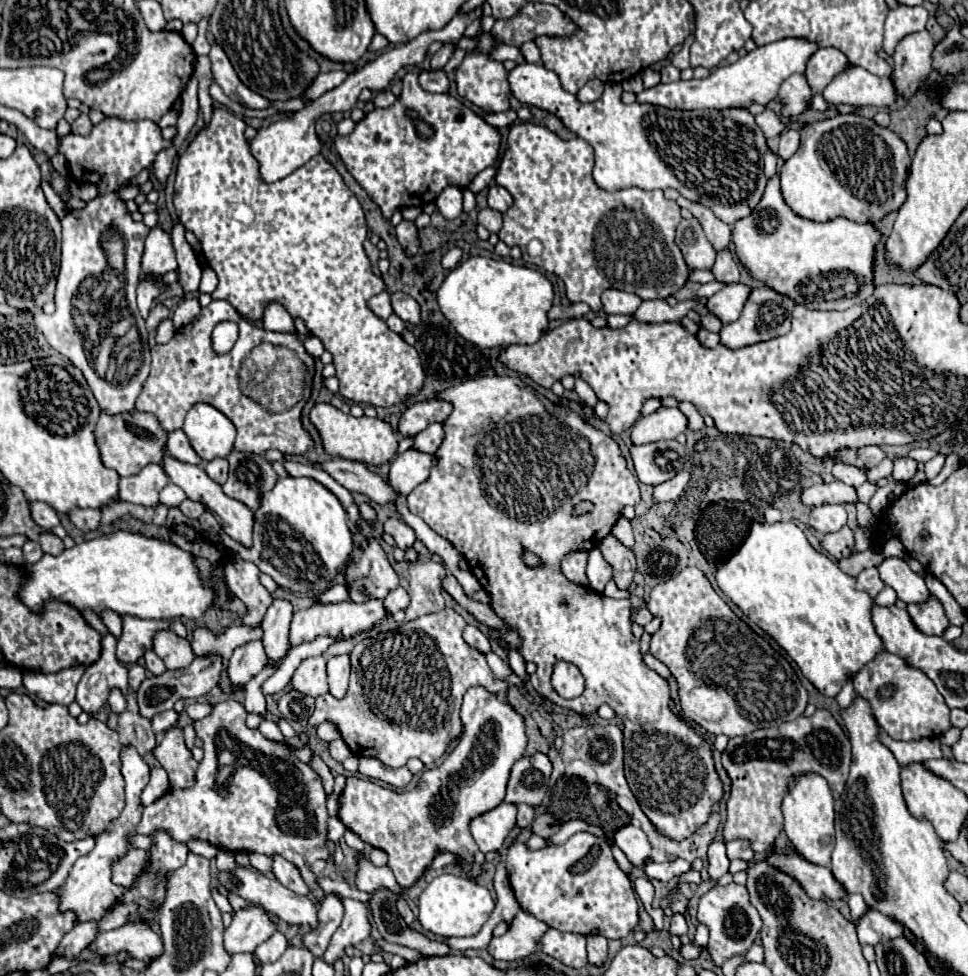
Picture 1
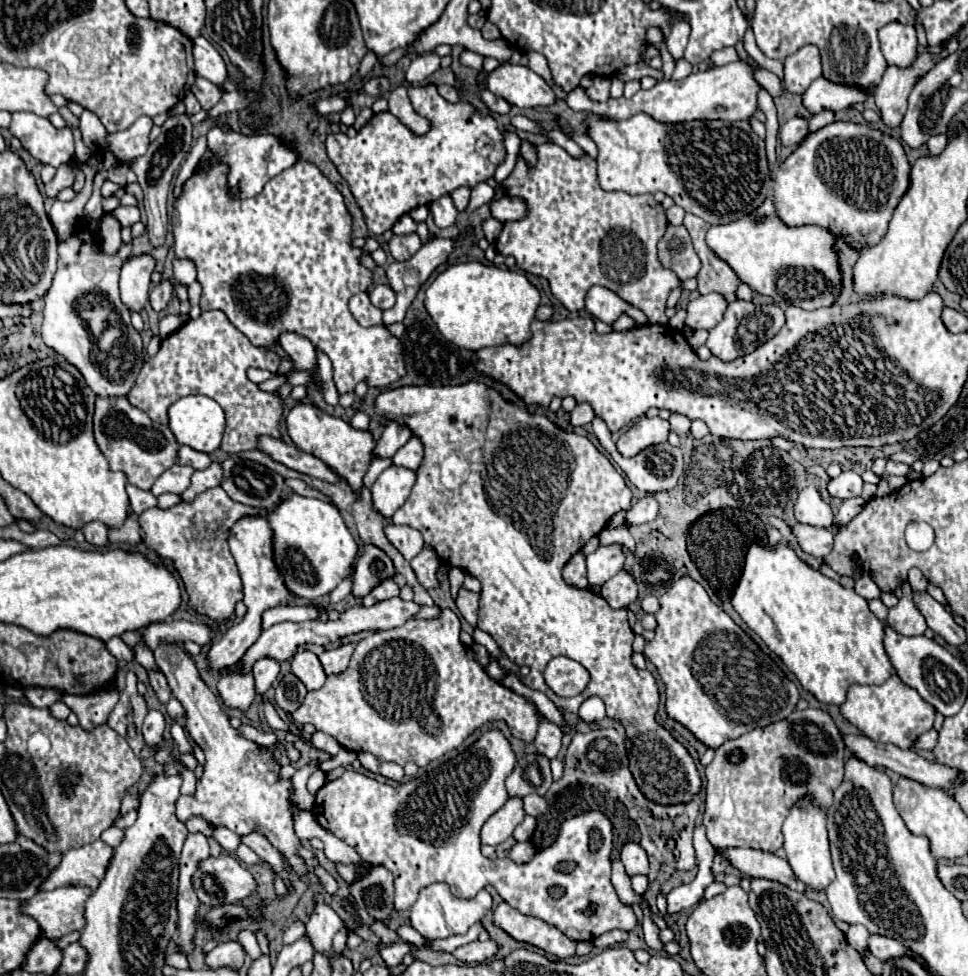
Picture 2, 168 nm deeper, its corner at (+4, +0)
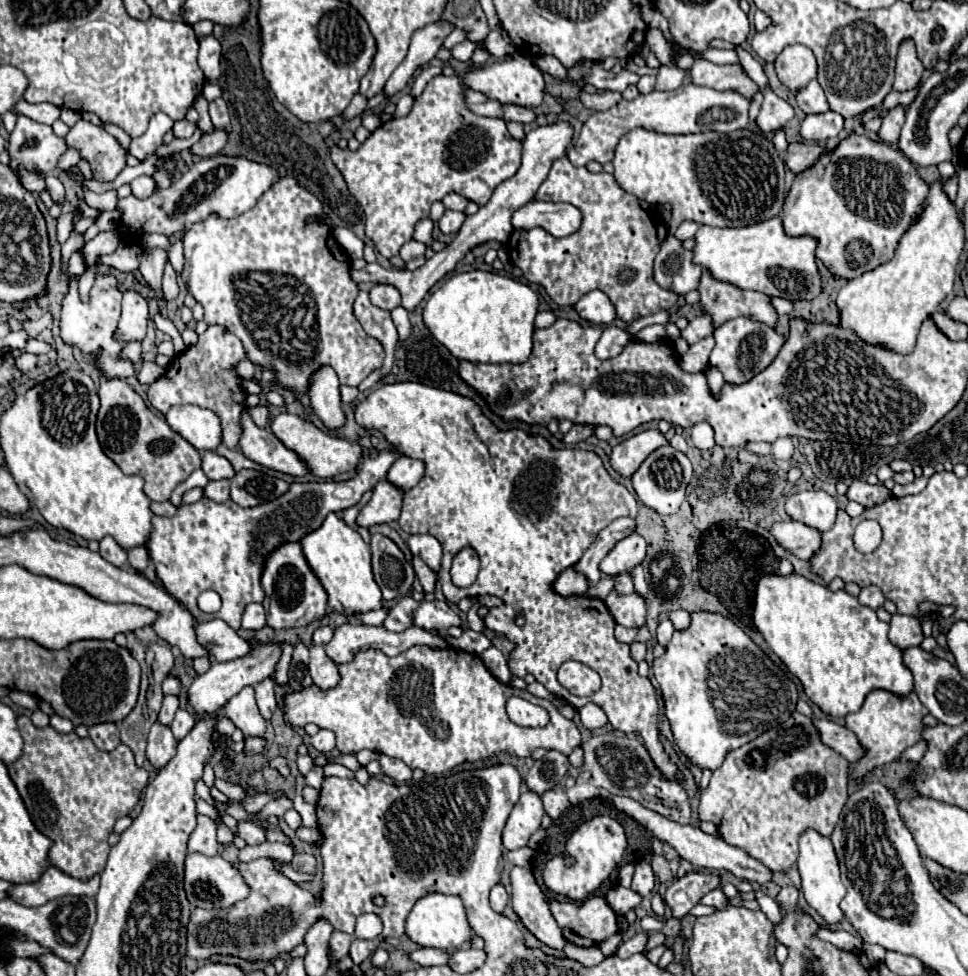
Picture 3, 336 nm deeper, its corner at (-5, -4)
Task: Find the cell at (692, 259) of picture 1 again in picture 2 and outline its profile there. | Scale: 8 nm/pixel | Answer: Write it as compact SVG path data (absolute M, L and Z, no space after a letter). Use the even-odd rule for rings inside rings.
M683 224L669 226L657 248L661 264L665 268L671 268L679 276L679 280L693 278L697 276L697 270L701 270L701 260L697 258L689 232Z

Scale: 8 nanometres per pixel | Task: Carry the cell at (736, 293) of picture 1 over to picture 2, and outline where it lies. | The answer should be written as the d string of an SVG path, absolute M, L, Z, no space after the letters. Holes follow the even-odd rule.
M721 294L699 296L699 298L695 298L695 300L689 302L685 324L691 326L693 330L701 330L701 328L711 330L725 316L727 304L729 302L725 302L725 298L721 298Z

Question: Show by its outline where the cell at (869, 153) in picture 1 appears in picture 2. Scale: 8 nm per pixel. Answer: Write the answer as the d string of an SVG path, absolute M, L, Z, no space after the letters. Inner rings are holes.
M831 122L807 134L803 144L779 164L773 202L787 226L817 224L845 236L853 246L873 246L885 236L893 210L909 186L909 170L905 150L893 136L867 124Z

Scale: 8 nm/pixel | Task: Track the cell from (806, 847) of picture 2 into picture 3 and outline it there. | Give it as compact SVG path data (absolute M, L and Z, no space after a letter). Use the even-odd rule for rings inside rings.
M806 830L800 836L798 872L802 876L802 894L808 902L808 906L812 906L828 924L840 924L844 920L844 914L838 904L846 896L846 888L840 880L839 862L836 860L830 838L820 836L816 830Z

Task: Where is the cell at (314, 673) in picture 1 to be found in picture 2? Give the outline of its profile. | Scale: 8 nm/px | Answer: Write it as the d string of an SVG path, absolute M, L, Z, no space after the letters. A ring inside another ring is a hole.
M309 650L297 652L293 656L291 672L305 684L307 690L319 690L325 684L325 678L327 678L323 668L321 668L319 658Z

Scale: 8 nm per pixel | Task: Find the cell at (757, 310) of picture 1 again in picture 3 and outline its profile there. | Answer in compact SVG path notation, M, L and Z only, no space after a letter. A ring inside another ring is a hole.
M740 316L736 320L728 320L720 328L716 328L714 338L716 338L716 346L710 354L708 364L718 368L722 372L724 380L734 386L748 382L750 378L754 378L754 374L760 374L766 366L770 366L770 362L778 356L778 352L784 344L784 338L774 328L770 328L762 322L750 320L746 316Z

